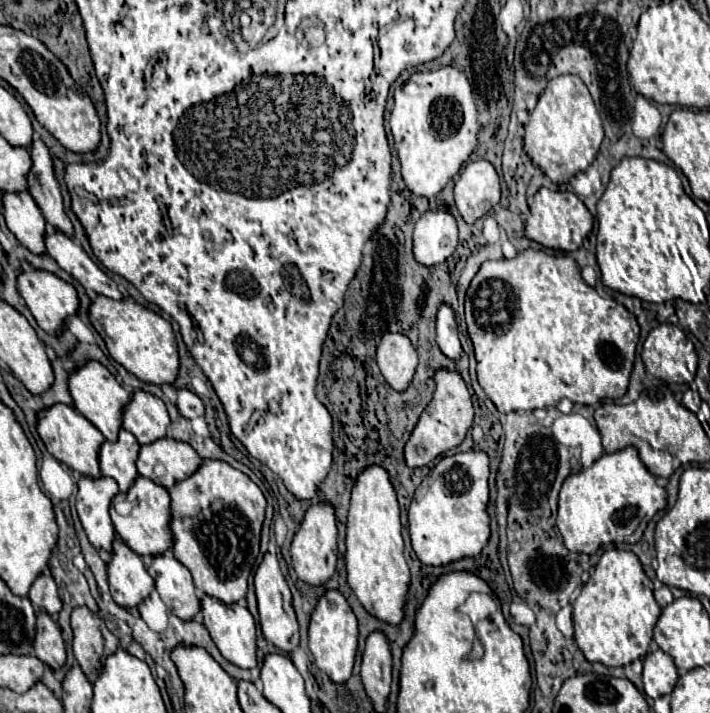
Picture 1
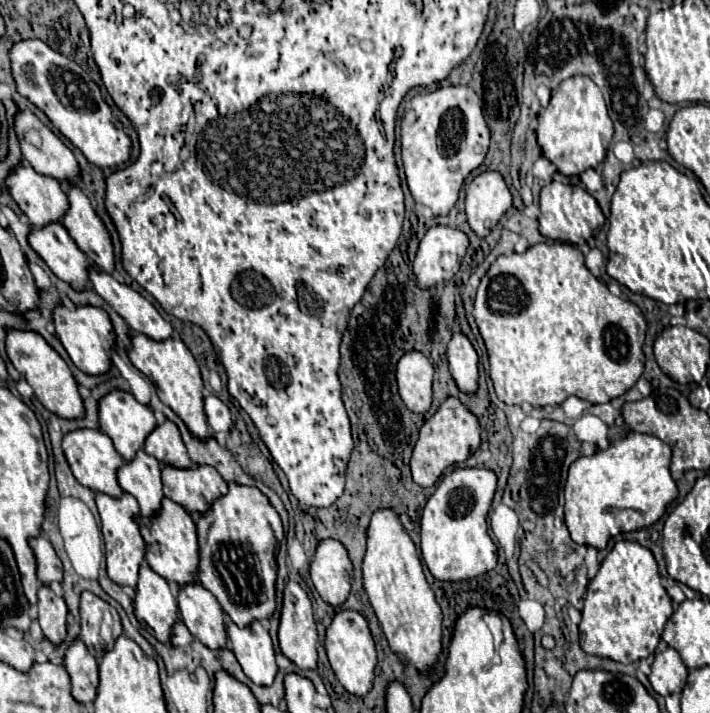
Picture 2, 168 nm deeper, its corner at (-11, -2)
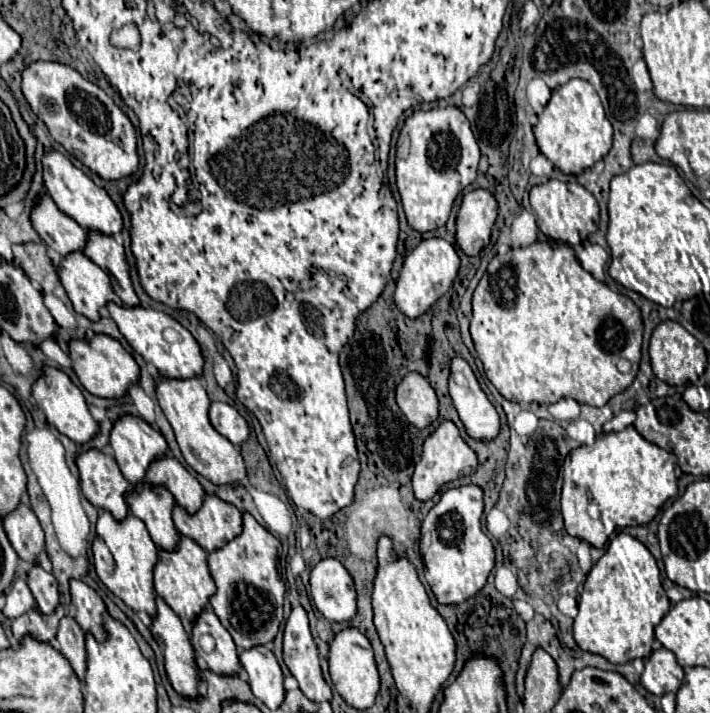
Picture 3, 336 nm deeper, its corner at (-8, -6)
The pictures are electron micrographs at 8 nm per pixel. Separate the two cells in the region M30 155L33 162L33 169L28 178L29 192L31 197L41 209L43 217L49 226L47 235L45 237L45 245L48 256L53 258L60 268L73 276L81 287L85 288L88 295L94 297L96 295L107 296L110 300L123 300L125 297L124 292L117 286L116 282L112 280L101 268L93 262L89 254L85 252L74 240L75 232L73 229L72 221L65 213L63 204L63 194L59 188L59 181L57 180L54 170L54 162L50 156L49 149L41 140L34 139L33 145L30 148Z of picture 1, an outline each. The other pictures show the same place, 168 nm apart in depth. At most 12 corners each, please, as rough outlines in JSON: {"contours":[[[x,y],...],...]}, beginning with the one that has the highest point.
{"contours":[[[34,139],[28,191],[48,226],[73,239],[49,149]],[[49,227],[48,256],[92,297],[125,294],[72,238]]]}

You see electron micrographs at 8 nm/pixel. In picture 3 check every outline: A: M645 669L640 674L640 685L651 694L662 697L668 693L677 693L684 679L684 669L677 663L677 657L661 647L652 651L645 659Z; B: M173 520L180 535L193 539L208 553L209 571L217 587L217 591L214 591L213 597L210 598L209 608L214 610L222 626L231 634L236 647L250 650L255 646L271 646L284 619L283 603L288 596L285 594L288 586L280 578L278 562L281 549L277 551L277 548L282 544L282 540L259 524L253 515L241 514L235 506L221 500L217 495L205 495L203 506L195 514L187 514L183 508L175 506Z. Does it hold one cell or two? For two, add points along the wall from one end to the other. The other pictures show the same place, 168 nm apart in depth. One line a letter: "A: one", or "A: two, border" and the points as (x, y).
A: one
B: two, border (242, 514), (241, 532), (208, 553)

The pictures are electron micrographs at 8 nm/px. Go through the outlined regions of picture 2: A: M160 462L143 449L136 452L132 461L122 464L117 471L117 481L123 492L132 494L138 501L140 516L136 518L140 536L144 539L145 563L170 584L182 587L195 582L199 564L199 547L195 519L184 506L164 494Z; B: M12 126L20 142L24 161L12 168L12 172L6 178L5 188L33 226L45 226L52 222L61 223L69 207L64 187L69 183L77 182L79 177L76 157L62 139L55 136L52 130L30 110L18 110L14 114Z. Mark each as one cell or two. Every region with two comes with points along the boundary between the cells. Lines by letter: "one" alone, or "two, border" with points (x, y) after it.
A: two, border (165, 495), (161, 499), (159, 508), (152, 515), (147, 518), (140, 516)
B: two, border (24, 161), (38, 172), (51, 175), (63, 187)

